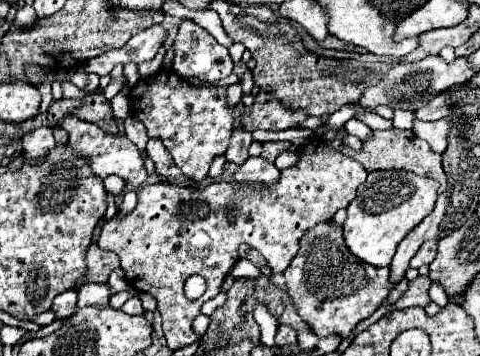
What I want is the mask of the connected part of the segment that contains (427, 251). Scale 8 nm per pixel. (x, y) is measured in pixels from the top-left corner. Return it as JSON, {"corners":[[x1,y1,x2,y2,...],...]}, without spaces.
{"corners":[[426,241,424,247,420,247,418,253,412,257,410,265,412,265,414,269,418,269,418,267,422,267,422,265,430,265,430,263,434,261,434,255,436,255,436,241]]}

